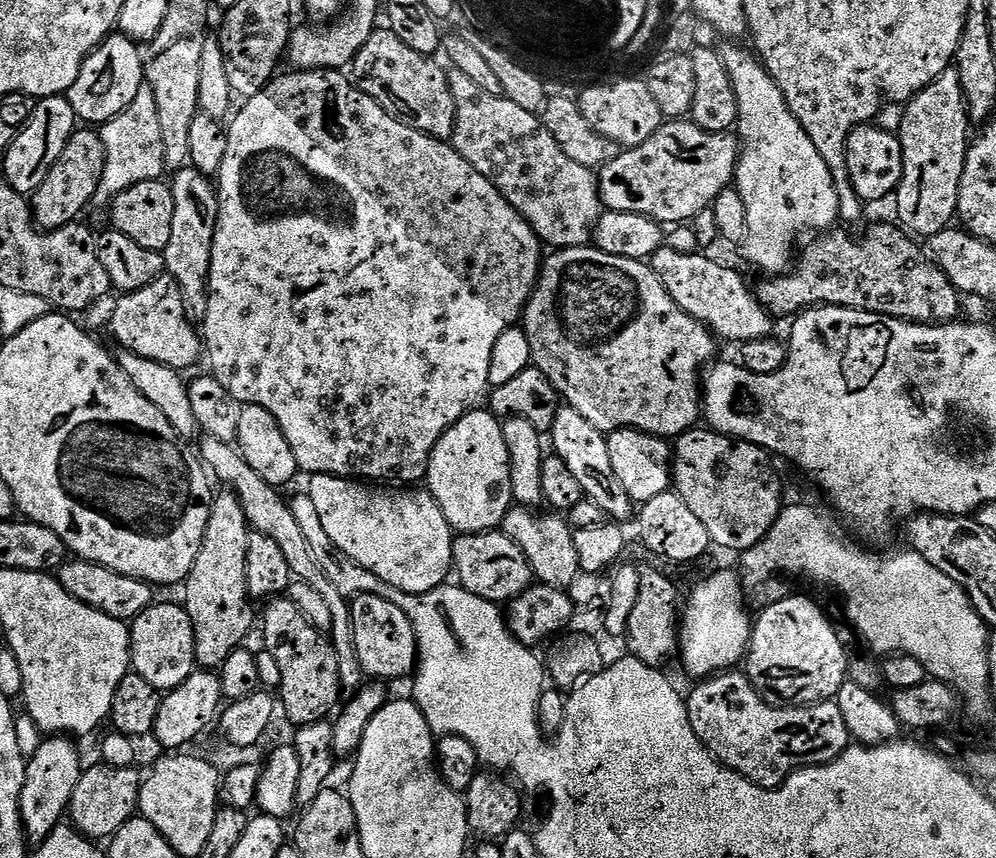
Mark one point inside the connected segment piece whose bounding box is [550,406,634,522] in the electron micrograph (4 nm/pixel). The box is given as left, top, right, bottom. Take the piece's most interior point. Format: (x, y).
(585, 450)

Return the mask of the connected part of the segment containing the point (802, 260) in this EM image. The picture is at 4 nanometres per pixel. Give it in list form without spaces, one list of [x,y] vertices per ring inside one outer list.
[[[876,224],[869,230],[868,236],[861,240],[848,232],[836,232],[837,230],[817,235],[813,244],[805,246],[804,253],[802,248],[791,274],[764,278],[760,285],[755,285],[756,299],[776,318],[792,318],[817,306],[835,306],[861,308],[863,312],[893,316],[895,320],[909,320],[911,324],[946,324],[955,321],[959,317],[956,315],[960,312],[961,293],[957,292],[950,278],[946,278],[946,274],[942,274],[940,267],[929,258],[927,251],[921,245],[919,248],[916,245],[919,243],[903,227],[893,224]]]

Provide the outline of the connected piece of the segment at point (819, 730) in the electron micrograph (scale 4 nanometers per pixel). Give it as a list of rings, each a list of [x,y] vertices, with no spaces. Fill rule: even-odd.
[[[740,670],[722,672],[693,684],[696,685],[693,686],[692,693],[687,693],[686,703],[694,734],[698,734],[702,746],[706,746],[706,750],[710,750],[710,754],[721,764],[760,788],[779,788],[797,768],[829,764],[850,746],[846,718],[842,718],[842,710],[835,700],[823,700],[821,704],[803,706],[777,706],[757,692],[747,675]]]

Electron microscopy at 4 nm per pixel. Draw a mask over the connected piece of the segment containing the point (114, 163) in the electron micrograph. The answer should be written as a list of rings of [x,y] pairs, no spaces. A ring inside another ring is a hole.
[[[146,86],[140,88],[138,98],[134,98],[134,102],[130,102],[122,114],[103,125],[99,134],[106,146],[106,166],[98,182],[97,205],[111,205],[112,200],[124,190],[130,190],[130,186],[159,180],[165,175],[162,125],[158,122],[158,102],[154,100],[154,90]]]

